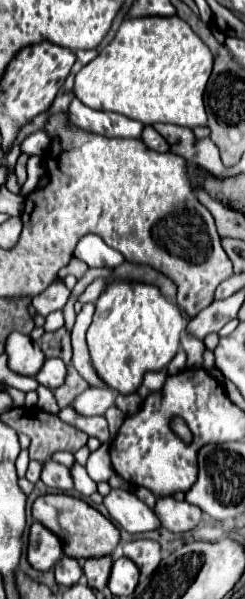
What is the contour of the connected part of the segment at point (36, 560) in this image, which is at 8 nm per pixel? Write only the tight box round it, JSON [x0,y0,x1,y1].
[27,522,63,570]

